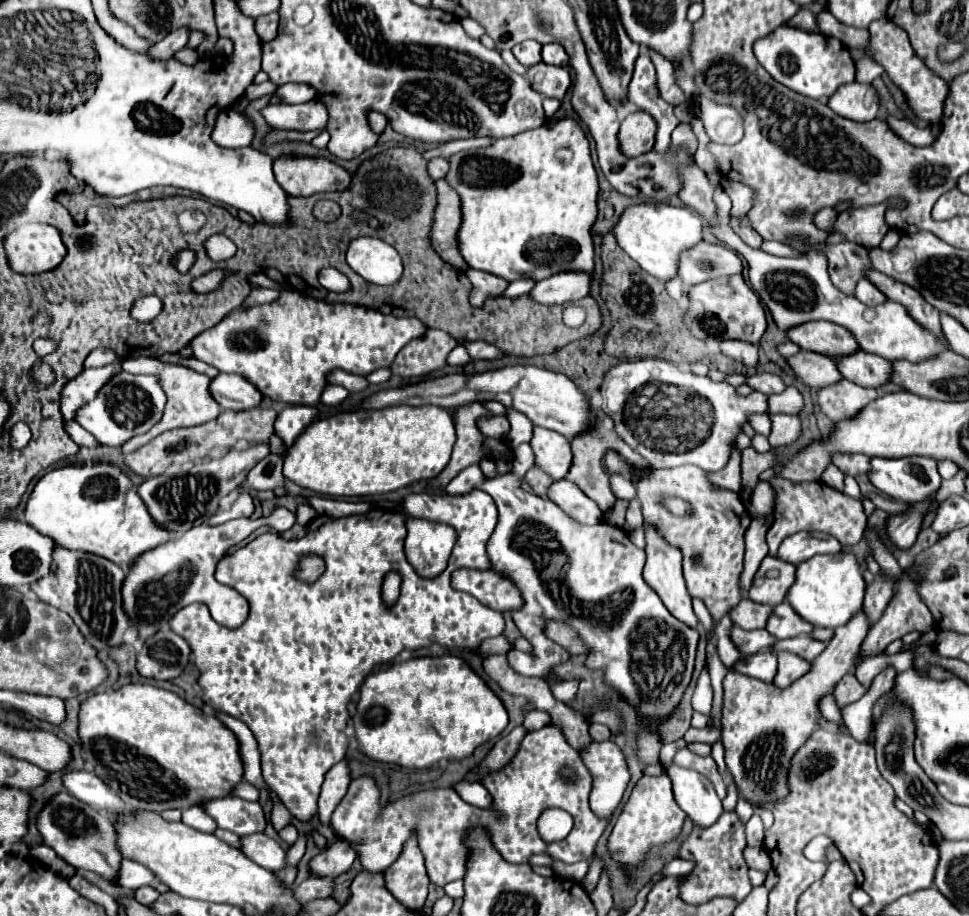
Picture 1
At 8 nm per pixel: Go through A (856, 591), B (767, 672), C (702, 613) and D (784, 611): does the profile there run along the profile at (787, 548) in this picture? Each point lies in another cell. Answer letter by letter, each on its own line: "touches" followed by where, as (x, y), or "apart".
A: touches (818, 554)
B: apart
C: apart
D: apart

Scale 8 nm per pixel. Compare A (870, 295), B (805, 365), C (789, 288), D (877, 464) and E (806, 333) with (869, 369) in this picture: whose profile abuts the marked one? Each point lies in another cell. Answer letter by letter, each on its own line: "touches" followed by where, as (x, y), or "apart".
A: apart
B: touches (837, 368)
C: touches (876, 354)
D: apart
E: touches (847, 354)

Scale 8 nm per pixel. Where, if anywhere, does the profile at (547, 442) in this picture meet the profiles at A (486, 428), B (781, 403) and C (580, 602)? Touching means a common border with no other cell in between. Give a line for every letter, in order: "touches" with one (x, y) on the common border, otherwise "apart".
A: apart
B: apart
C: touches (532, 452)

